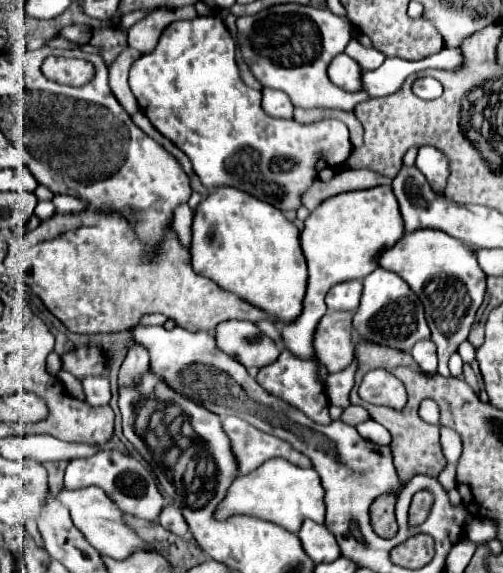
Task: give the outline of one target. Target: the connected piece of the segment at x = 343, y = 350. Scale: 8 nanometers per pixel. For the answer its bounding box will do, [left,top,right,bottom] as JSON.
[314,311,354,373]

